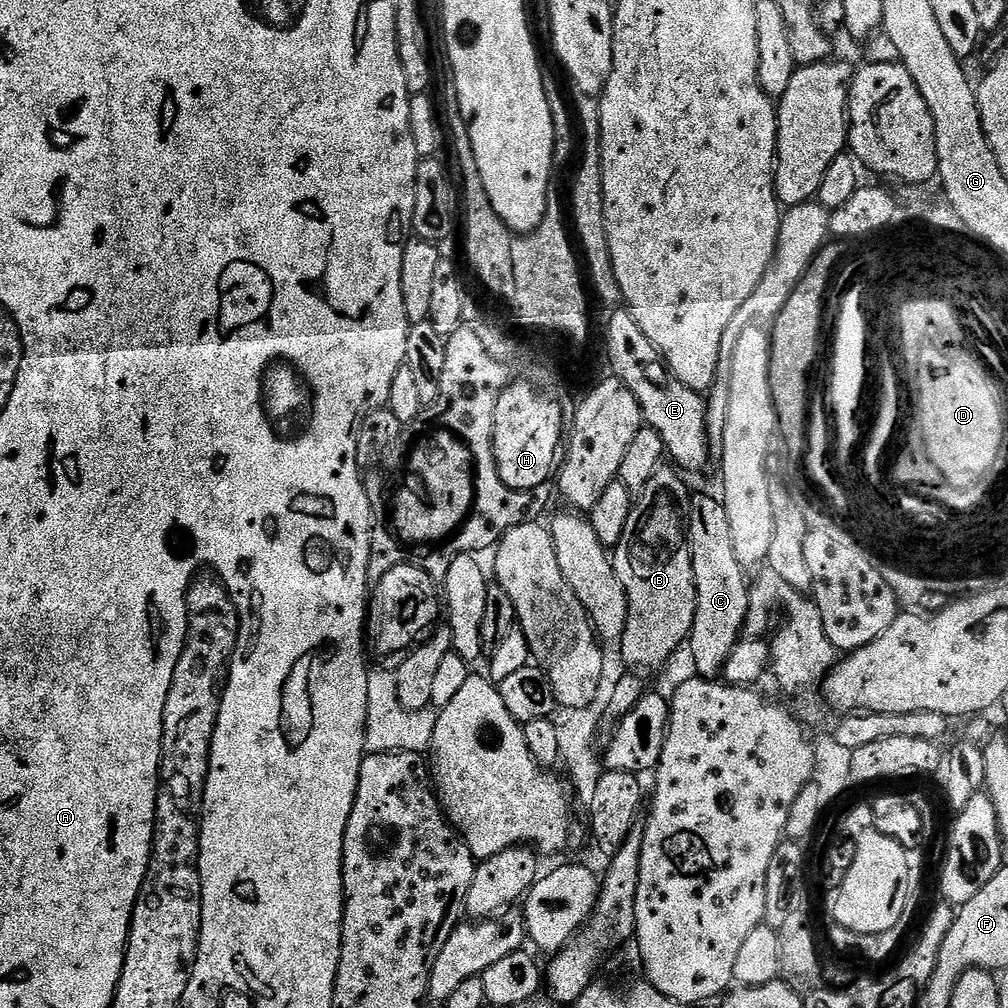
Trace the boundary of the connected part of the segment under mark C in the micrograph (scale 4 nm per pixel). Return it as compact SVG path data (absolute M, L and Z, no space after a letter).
M696 496L692 502L692 511L688 514L688 541L692 547L692 569L694 570L694 578L696 579L696 617L694 618L694 626L691 634L688 635L686 641L687 651L692 651L692 664L696 667L695 675L700 678L716 678L723 673L724 663L730 658L730 654L734 650L734 646L739 644L742 639L740 631L744 628L744 619L747 621L750 616L750 580L747 580L746 569L743 564L738 562L738 554L734 554L734 538L730 534L730 518L726 518L726 510L723 503L719 499L716 500L712 496Z

